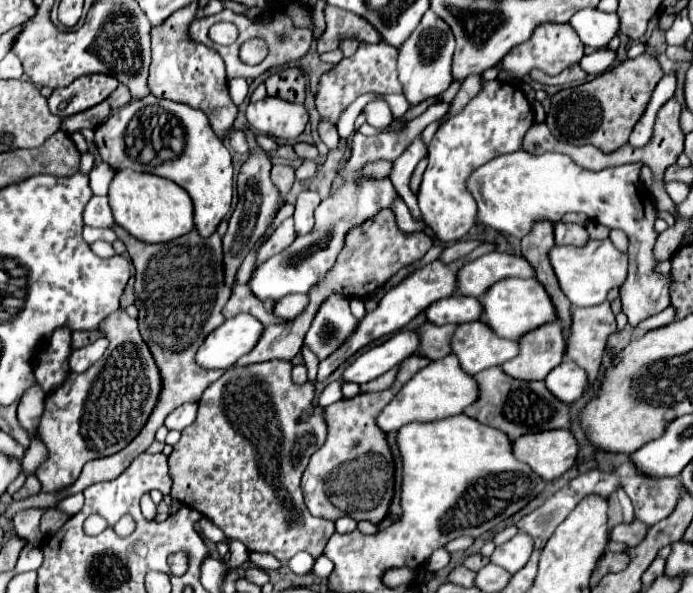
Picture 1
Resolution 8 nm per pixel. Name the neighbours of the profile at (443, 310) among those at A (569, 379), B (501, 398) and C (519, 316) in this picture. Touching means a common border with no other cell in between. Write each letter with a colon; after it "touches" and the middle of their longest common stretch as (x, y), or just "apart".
A: apart
B: apart
C: touches (481, 308)

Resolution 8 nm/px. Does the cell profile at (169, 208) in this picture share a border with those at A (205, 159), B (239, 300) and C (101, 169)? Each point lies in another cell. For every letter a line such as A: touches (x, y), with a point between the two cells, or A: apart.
A: touches (171, 181)
B: apart
C: touches (110, 183)

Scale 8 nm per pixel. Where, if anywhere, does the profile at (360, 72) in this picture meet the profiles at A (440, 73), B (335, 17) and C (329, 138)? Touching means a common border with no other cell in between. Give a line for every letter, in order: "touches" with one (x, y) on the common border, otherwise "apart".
A: touches (396, 71)
B: touches (370, 42)
C: touches (328, 120)

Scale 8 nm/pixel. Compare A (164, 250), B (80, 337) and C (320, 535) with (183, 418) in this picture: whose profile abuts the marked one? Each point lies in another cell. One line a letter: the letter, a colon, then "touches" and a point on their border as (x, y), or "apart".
A: touches (177, 407)
B: apart
C: touches (193, 420)

